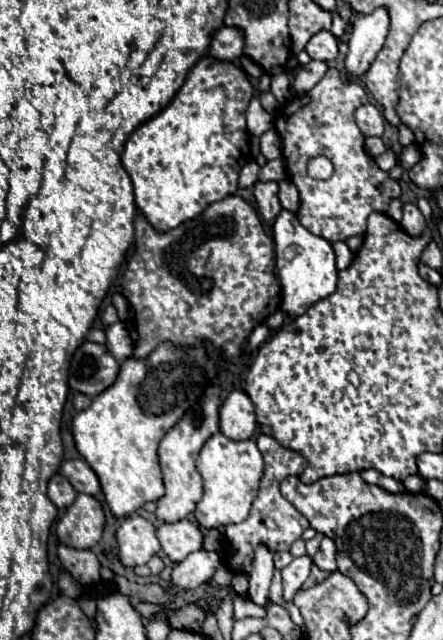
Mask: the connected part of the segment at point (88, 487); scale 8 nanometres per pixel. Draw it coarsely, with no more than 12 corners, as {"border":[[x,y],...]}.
{"border":[[83,459],[63,461],[59,473],[77,493],[99,495],[97,475]]}

